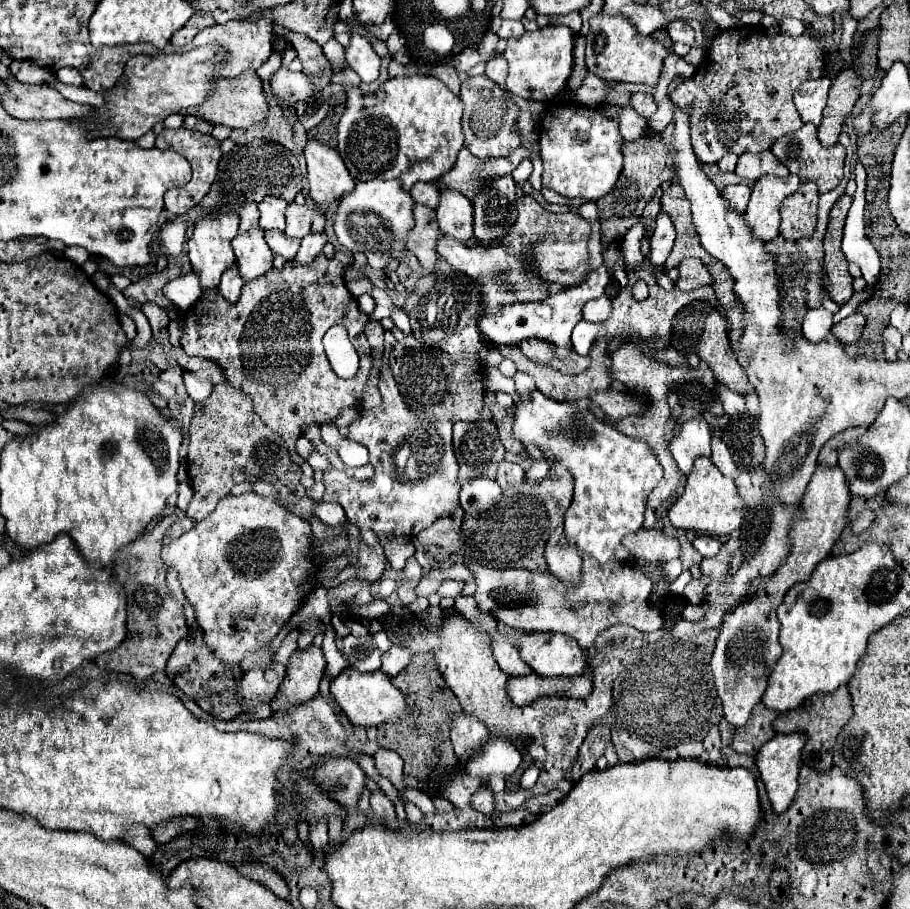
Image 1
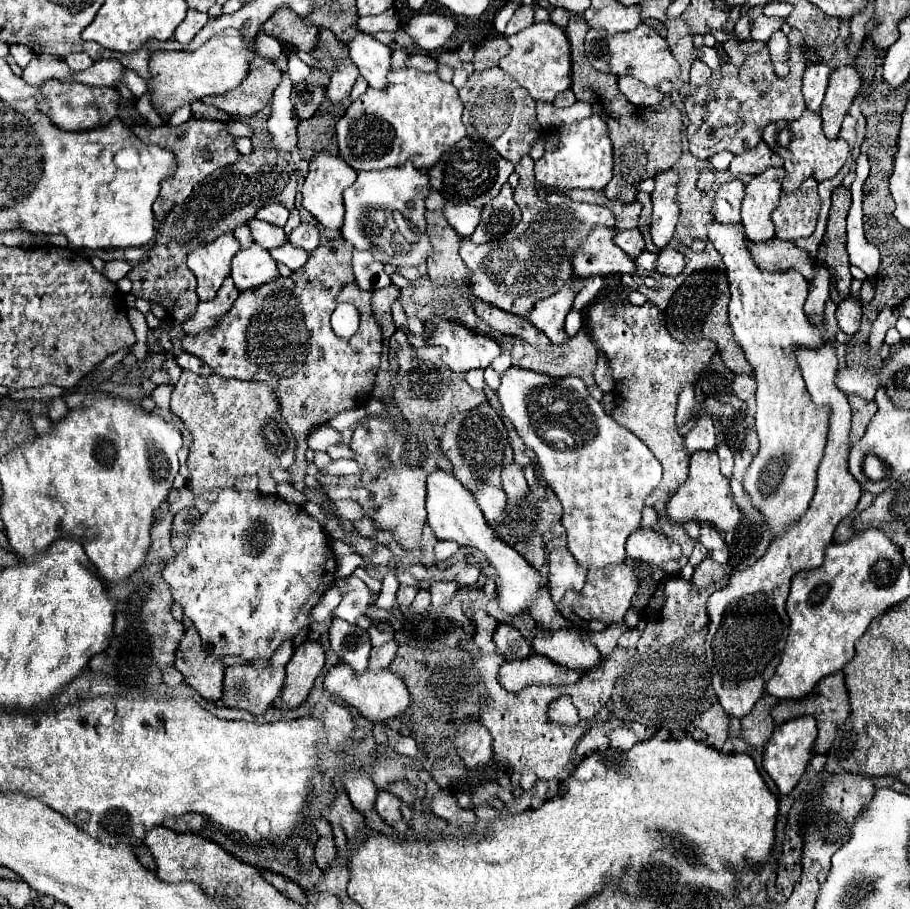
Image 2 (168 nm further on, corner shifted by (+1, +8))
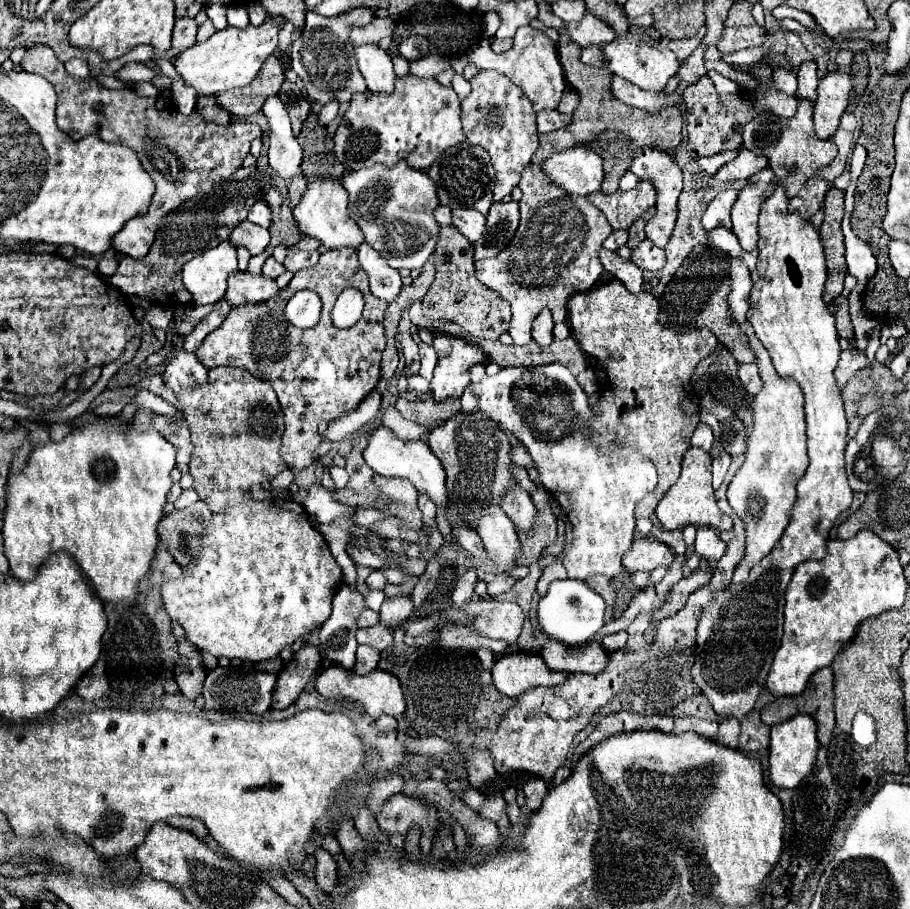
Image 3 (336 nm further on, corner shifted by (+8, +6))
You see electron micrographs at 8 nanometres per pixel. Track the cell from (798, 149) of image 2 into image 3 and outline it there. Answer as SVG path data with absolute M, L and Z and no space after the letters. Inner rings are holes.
M798 99L798 111L792 119L778 117L774 113L760 113L744 127L744 147L754 151L756 155L764 155L768 159L768 167L776 173L778 181L786 187L786 195L794 197L802 183L808 181L820 167L826 167L836 157L836 145L828 141L820 141L814 133L812 123L812 103L808 99Z

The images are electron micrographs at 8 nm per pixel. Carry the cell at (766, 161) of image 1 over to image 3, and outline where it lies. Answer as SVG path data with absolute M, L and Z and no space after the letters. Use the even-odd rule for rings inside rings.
M740 149L738 157L730 163L726 163L714 177L720 181L728 181L728 179L750 179L754 173L758 173L760 169L768 167L768 159L764 159L762 155L756 155L748 149Z

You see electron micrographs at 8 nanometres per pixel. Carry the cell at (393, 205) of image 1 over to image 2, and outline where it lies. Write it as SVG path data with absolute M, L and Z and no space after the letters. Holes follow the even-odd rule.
M407 161L401 167L389 167L383 171L361 171L357 175L357 181L343 193L345 197L345 223L341 227L343 239L347 239L355 249L371 251L375 261L379 263L391 263L391 265L413 265L417 267L421 261L429 257L433 251L425 233L425 205L423 199L429 193L429 177L415 169L411 161Z

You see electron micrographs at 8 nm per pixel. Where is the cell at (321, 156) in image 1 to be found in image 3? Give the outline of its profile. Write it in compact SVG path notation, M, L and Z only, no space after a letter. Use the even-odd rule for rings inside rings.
M316 179L308 185L302 201L294 207L294 219L296 219L296 223L304 235L314 237L326 249L340 249L340 247L358 249L364 243L364 233L350 219L346 205L348 205L348 195L346 195L346 189L342 187L340 181Z

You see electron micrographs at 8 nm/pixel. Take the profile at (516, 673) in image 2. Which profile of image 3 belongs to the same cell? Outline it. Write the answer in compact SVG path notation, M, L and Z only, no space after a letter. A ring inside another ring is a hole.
M526 651L500 657L492 669L492 677L496 689L508 697L518 697L530 687L554 687L566 681L566 673L552 671L540 655Z

